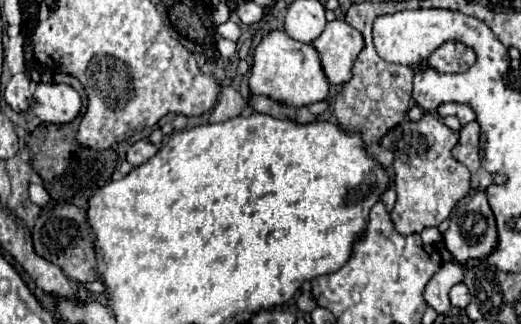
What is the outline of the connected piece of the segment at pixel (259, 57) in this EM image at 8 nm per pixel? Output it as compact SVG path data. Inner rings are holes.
M274 29L262 35L254 49L254 65L248 83L254 95L268 95L270 99L292 103L296 107L318 103L328 97L328 79L324 75L318 51L312 45L292 39L284 29Z

